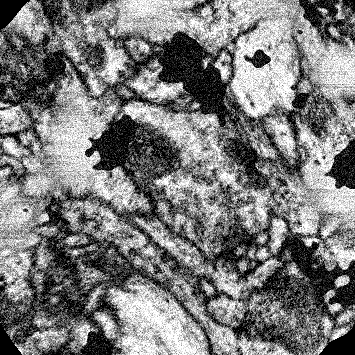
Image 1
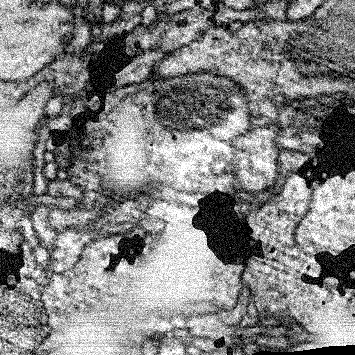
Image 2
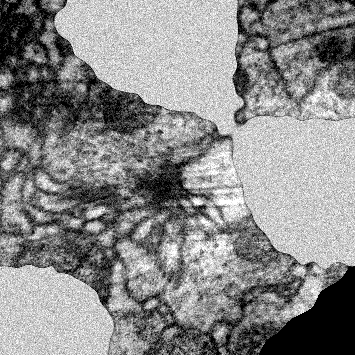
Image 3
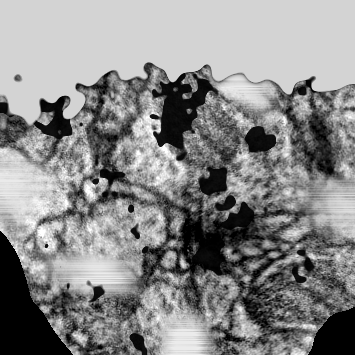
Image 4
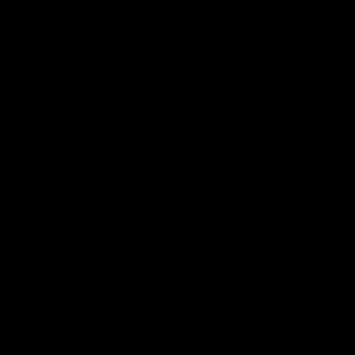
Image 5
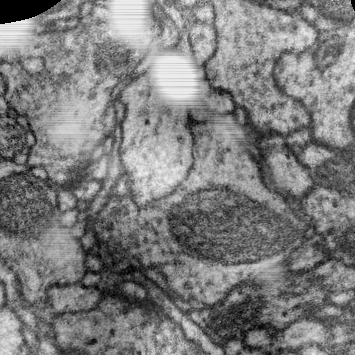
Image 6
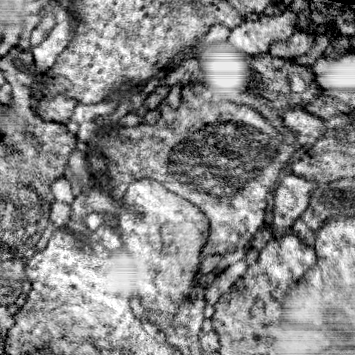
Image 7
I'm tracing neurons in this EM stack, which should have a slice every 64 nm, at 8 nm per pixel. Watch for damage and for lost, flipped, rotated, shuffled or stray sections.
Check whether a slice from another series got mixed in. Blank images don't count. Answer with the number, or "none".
none

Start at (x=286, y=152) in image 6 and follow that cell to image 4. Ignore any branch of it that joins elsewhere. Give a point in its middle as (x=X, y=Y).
(x=118, y=103)

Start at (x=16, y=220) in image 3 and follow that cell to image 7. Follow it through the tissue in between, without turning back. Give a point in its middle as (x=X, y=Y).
(x=55, y=108)

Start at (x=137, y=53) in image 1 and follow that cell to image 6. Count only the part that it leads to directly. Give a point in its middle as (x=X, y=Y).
(x=295, y=141)

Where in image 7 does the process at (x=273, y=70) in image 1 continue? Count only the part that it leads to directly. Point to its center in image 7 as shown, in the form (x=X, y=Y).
(x=167, y=234)

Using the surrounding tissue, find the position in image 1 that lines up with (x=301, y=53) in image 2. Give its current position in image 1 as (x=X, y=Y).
(x=47, y=95)

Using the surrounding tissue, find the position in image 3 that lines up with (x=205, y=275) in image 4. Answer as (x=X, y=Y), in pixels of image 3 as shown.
(x=151, y=222)

